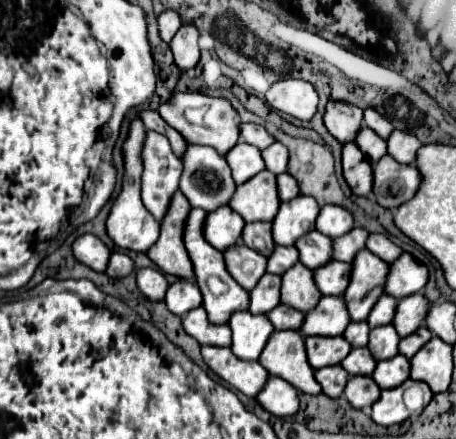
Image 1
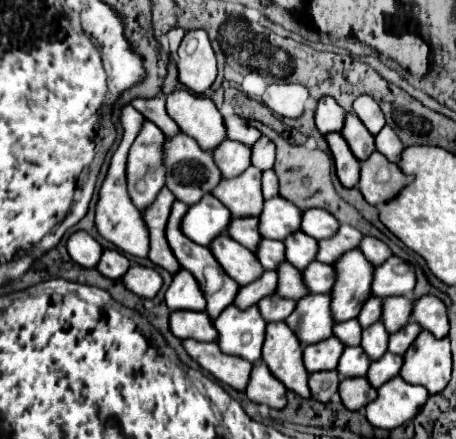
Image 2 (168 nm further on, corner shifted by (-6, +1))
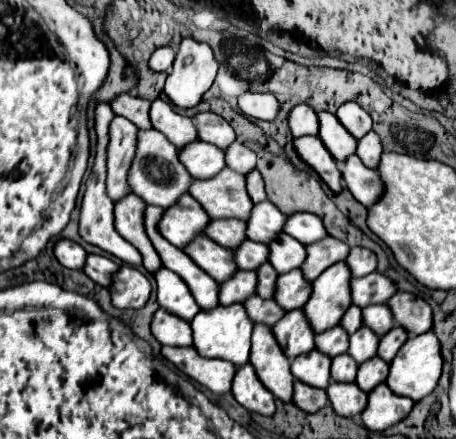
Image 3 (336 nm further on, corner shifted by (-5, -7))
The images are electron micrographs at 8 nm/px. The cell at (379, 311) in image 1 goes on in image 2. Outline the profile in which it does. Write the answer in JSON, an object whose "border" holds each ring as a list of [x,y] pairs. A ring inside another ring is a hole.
{"border":[[[370,296],[366,302],[364,302],[364,308],[360,310],[360,316],[356,318],[360,322],[362,328],[368,328],[370,324],[378,322],[380,320],[380,308],[382,308],[382,300],[376,298],[376,296]]]}

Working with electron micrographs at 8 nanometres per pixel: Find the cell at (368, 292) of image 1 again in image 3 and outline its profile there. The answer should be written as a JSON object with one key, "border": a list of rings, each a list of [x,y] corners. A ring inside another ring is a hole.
{"border":[[[345,262],[333,264],[313,280],[313,294],[303,308],[307,308],[307,318],[315,332],[325,332],[341,322],[343,314],[353,304],[351,280],[353,274]]]}

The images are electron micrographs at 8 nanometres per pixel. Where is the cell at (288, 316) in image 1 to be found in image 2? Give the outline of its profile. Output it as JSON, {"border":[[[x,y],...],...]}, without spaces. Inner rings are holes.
{"border":[[[272,294],[272,296],[266,296],[264,300],[260,300],[258,310],[266,322],[278,322],[278,320],[286,320],[292,314],[294,306],[296,306],[294,300],[284,300],[284,298]]]}

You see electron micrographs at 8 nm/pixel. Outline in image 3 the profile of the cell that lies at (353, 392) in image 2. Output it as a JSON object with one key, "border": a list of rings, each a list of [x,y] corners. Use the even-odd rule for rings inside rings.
{"border":[[[331,382],[327,386],[327,396],[335,414],[339,416],[355,416],[361,414],[367,406],[367,394],[357,384],[339,384]]]}

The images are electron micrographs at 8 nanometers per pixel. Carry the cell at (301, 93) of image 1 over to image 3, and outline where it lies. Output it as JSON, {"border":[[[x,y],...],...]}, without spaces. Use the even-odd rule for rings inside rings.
{"border":[[[245,92],[243,96],[239,96],[239,108],[249,118],[275,120],[281,110],[281,102],[275,98],[275,94],[269,94],[269,92],[267,94]]]}

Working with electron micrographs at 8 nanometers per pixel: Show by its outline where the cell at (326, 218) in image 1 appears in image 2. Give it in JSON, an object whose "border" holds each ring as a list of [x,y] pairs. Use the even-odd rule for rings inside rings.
{"border":[[[310,208],[310,210],[304,210],[300,230],[316,240],[324,240],[332,236],[338,230],[338,226],[340,226],[338,220],[330,212],[324,212],[320,208]]]}

